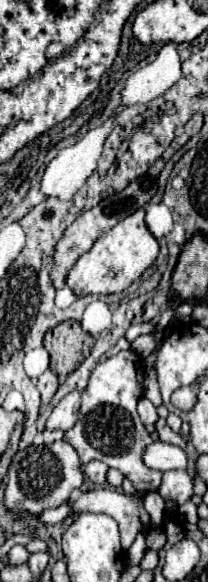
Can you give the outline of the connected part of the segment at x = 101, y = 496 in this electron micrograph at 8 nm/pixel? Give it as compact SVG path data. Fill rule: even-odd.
M96 488L82 492L80 498L68 500L70 514L108 514L120 526L120 542L122 548L128 550L136 532L148 530L148 514L142 506L140 496L128 496L120 490L110 488Z

